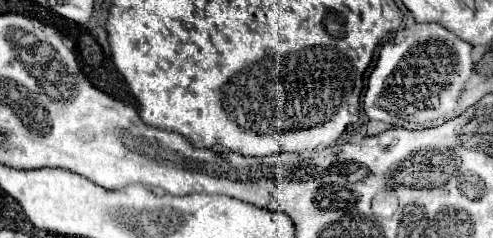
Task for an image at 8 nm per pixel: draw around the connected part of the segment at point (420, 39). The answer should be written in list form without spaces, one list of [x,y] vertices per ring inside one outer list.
[[[424,22],[424,24],[412,24],[410,28],[402,28],[396,32],[396,36],[386,42],[380,48],[378,62],[368,78],[366,94],[364,94],[364,112],[370,120],[386,122],[394,128],[406,128],[406,130],[424,130],[434,126],[434,120],[440,120],[452,112],[456,112],[462,88],[470,80],[474,72],[472,62],[472,46],[458,36],[454,36],[450,30],[446,30],[440,24]]]

